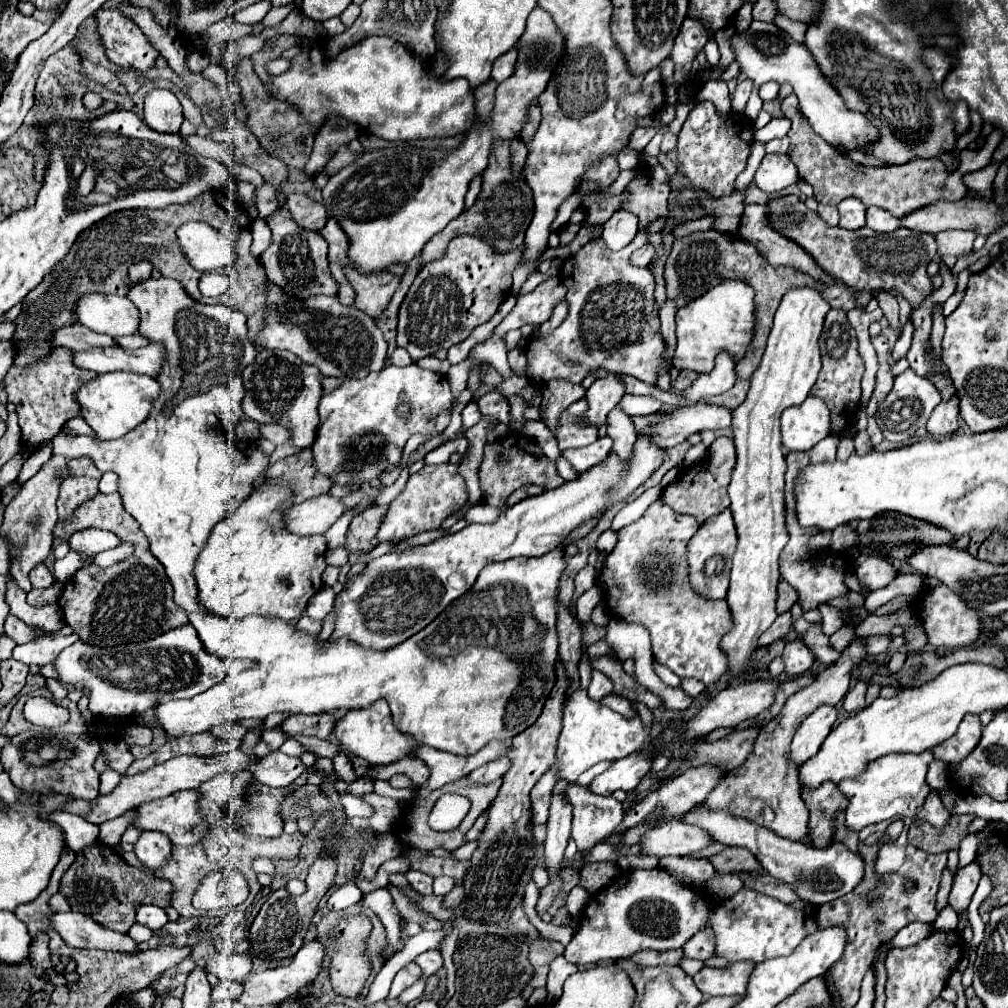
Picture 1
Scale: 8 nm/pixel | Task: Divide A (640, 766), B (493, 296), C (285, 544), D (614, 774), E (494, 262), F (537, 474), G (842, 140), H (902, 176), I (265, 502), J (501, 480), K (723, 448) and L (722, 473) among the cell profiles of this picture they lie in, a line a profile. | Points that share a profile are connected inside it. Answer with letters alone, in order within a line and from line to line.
A D
B E
C I
F J
G
H
K L

